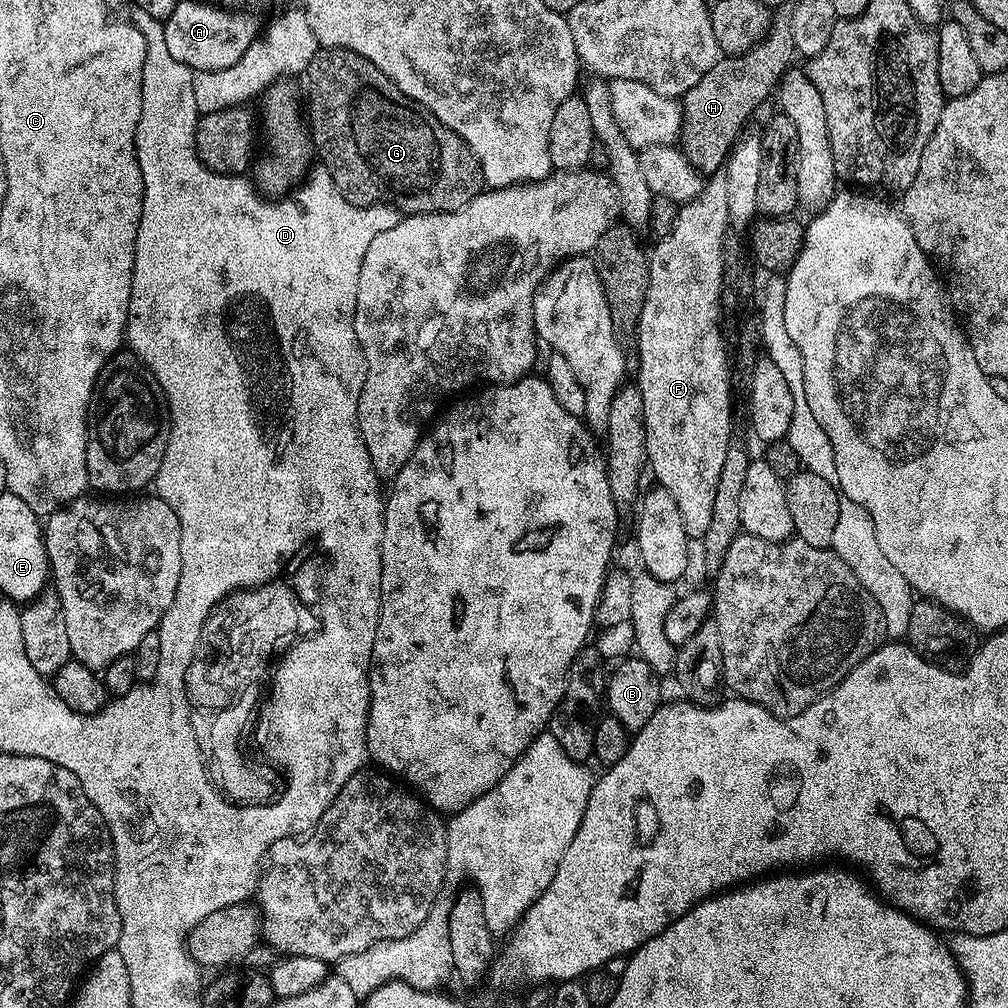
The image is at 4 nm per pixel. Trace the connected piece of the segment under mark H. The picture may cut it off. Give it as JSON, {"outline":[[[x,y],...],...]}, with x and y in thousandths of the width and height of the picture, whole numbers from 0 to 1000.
{"outline":[[[780,7],[774,13],[771,11],[762,25],[761,34],[748,47],[736,55],[715,57],[696,75],[695,80],[687,85],[676,98],[677,128],[673,141],[679,154],[688,161],[688,166],[691,170],[698,173],[701,173],[701,171],[706,171],[702,173],[708,173],[717,166],[722,152],[725,151],[725,146],[735,132],[736,123],[743,117],[749,105],[754,104],[765,91],[767,94],[767,91],[773,86],[775,77],[785,66],[786,58],[790,56],[787,35],[784,34],[784,24],[785,9]]]}

